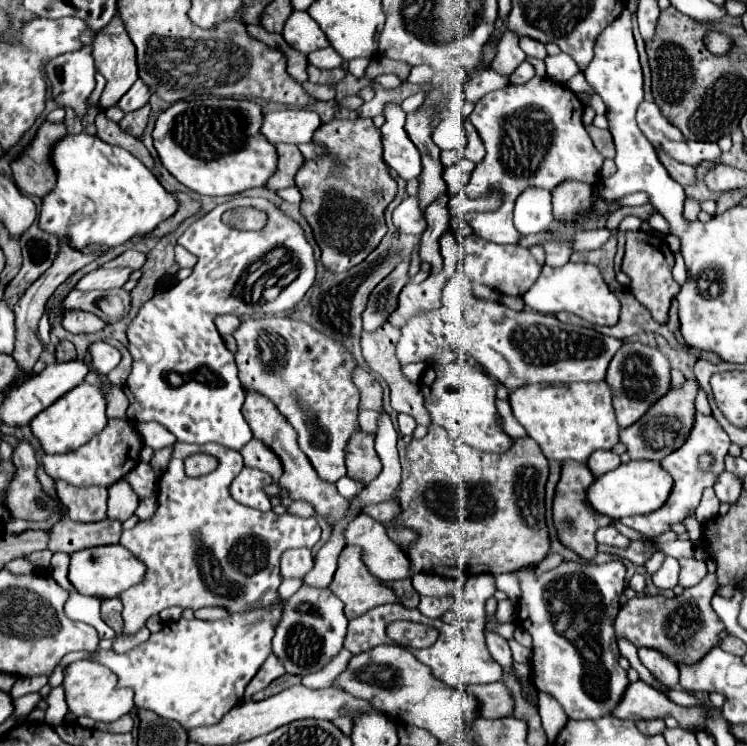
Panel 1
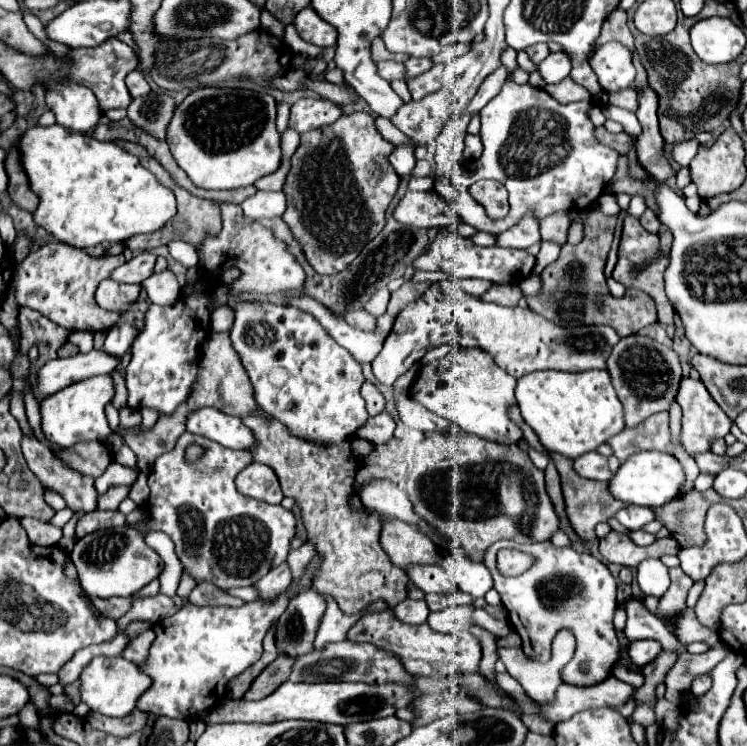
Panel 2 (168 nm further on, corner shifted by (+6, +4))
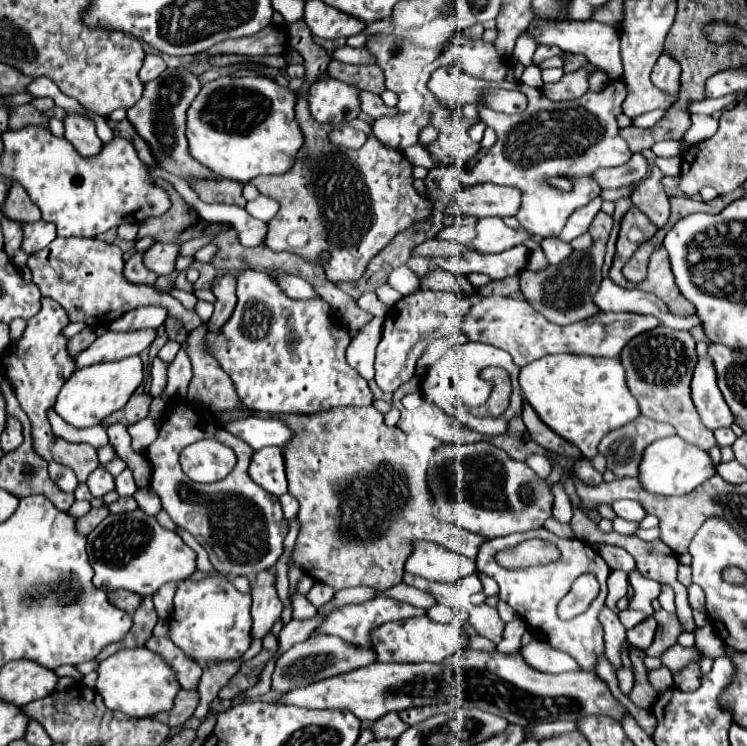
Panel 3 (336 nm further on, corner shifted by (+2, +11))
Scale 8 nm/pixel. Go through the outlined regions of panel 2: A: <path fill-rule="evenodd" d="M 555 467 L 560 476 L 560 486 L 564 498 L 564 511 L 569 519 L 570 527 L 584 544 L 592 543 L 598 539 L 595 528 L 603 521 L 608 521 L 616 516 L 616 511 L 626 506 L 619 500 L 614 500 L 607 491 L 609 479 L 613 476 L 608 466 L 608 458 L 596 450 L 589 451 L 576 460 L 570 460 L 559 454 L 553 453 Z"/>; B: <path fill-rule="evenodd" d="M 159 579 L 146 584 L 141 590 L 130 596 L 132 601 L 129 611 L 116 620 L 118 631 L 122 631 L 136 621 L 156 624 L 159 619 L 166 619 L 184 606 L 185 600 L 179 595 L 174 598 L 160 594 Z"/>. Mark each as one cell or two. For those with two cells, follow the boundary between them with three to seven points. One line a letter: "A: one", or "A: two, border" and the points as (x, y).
A: two, border (574, 461), (573, 468), (580, 475), (607, 483)
B: two, border (159, 594), (137, 598), (132, 601)

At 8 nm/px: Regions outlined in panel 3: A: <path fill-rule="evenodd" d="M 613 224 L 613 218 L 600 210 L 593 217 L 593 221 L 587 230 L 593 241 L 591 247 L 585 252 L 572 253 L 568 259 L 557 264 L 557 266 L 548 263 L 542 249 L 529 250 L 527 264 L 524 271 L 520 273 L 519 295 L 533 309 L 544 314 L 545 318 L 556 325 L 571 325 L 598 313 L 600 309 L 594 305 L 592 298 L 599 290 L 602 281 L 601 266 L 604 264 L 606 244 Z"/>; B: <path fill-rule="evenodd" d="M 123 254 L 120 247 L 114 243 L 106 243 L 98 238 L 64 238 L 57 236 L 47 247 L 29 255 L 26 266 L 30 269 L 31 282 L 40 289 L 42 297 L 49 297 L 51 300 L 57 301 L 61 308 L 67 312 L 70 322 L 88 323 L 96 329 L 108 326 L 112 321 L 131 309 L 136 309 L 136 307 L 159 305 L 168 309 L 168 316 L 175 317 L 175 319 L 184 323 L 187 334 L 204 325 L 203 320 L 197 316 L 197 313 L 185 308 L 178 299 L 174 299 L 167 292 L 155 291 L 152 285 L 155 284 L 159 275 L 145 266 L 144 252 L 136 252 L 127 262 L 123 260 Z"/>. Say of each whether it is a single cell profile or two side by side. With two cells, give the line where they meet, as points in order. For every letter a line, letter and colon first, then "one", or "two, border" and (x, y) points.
A: two, border (550, 264), (543, 270), (524, 270)
B: two, border (125, 262), (123, 275), (128, 280), (132, 283), (149, 284), (151, 286)

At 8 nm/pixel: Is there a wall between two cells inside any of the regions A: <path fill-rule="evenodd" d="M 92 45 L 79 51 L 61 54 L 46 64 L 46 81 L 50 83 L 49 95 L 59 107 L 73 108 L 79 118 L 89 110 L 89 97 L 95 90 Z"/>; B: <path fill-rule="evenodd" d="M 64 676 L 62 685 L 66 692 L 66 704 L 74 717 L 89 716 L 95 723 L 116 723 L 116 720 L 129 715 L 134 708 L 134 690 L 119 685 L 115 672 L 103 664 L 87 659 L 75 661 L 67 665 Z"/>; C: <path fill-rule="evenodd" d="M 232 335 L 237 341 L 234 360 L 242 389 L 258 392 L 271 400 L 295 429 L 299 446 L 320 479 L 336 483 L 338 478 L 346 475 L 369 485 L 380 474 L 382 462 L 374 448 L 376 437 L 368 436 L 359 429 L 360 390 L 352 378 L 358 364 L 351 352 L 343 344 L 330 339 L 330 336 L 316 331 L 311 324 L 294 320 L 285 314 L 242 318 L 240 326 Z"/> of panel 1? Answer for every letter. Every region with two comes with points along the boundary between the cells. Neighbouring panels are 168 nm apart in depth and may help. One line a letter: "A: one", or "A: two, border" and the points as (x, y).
A: one
B: one
C: two, border (358, 429), (346, 443), (346, 474)

